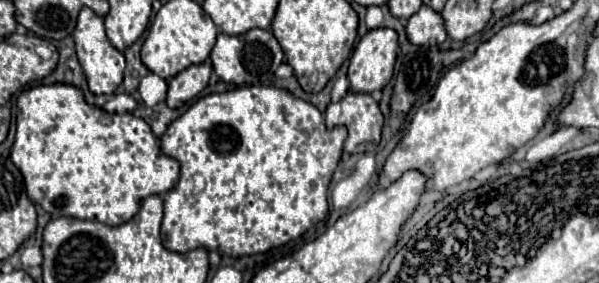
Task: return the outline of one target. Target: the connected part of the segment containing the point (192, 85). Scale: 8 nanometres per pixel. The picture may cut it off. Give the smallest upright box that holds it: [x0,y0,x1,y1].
[167,61,213,109]

